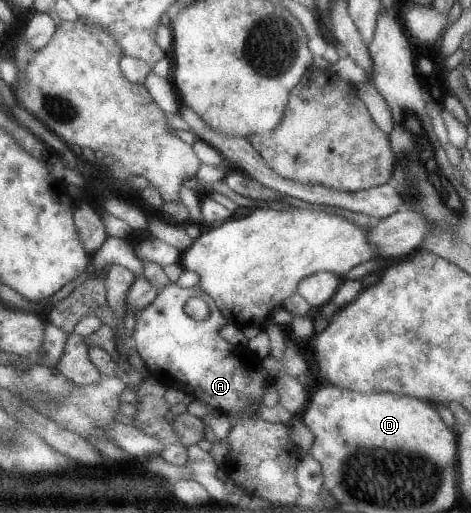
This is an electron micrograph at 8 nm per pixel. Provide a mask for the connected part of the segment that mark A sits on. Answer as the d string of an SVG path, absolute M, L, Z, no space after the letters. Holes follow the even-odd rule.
M170 282L157 293L147 308L135 311L128 322L133 327L131 339L144 368L148 375L165 387L186 392L211 409L224 412L237 412L252 400L255 404L261 403L261 397L272 381L263 369L263 365L269 361L259 362L247 348L233 346L220 337L219 329L228 322L211 297L199 287L183 289ZM189 297L200 298L207 304L207 319L195 321L183 311L183 305Z

